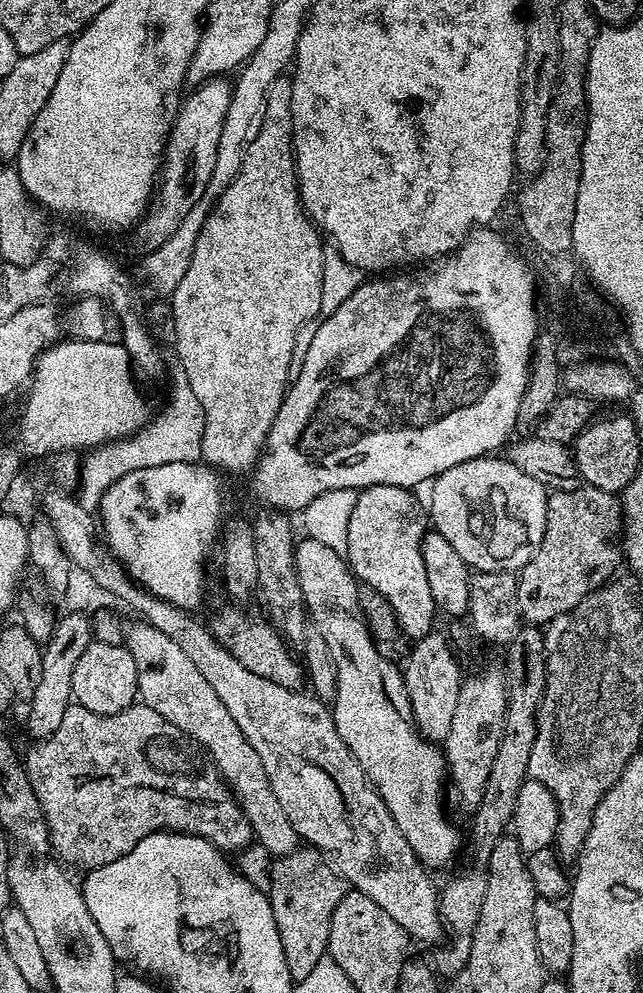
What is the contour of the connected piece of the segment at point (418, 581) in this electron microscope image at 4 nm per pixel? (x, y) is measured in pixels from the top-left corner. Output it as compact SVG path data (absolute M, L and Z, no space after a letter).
M370 486L356 492L354 510L350 513L348 527L347 562L352 575L360 584L370 586L394 606L394 614L398 618L398 626L409 641L421 640L434 630L432 624L438 619L434 606L434 598L430 595L430 581L426 579L426 566L422 563L422 542L426 531L426 516L420 513L420 504L412 497L413 493L398 486Z

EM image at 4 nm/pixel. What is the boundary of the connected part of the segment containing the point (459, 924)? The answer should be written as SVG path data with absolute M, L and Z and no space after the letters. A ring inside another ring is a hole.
M524 626L519 629L517 636L506 645L508 651L508 701L506 702L506 722L502 742L498 742L498 755L494 758L494 766L490 766L490 778L486 778L486 790L482 802L475 808L472 820L472 841L467 841L468 868L461 870L457 876L452 876L445 882L444 888L439 889L440 917L444 919L446 939L435 949L430 956L430 963L436 969L437 977L456 976L465 971L470 958L470 942L474 934L474 926L478 926L478 917L482 915L482 902L486 898L486 886L488 885L488 859L494 851L494 846L509 831L514 814L514 806L518 806L518 792L522 790L525 780L529 779L528 767L530 766L530 754L534 750L534 738L536 737L536 719L540 714L540 704L544 700L546 686L546 646L544 634L539 627Z

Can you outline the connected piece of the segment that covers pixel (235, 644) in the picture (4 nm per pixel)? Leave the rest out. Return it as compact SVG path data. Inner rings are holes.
M228 608L213 618L210 631L219 643L234 654L234 658L238 658L238 662L242 662L242 666L246 666L246 670L270 682L278 682L278 686L299 689L306 680L305 665L297 657L297 661L292 657L293 649L280 635L276 625L263 615L260 616L247 616L244 612L235 612L234 609Z

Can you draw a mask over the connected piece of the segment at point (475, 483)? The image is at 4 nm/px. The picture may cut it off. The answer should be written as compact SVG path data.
M489 454L467 460L458 466L450 466L450 470L446 470L431 481L432 516L430 512L430 524L435 531L442 534L442 538L446 538L446 542L450 542L450 546L454 546L454 550L458 550L458 554L462 554L462 558L468 563L469 569L477 572L510 572L516 574L526 566L526 562L530 562L530 558L534 558L534 550L538 550L538 546L542 542L542 534L546 530L546 506L548 505L549 493L543 484L534 482L534 478L530 478L530 474L522 474L522 470L518 470L518 466L512 464L507 458L499 460L498 457L499 455Z

